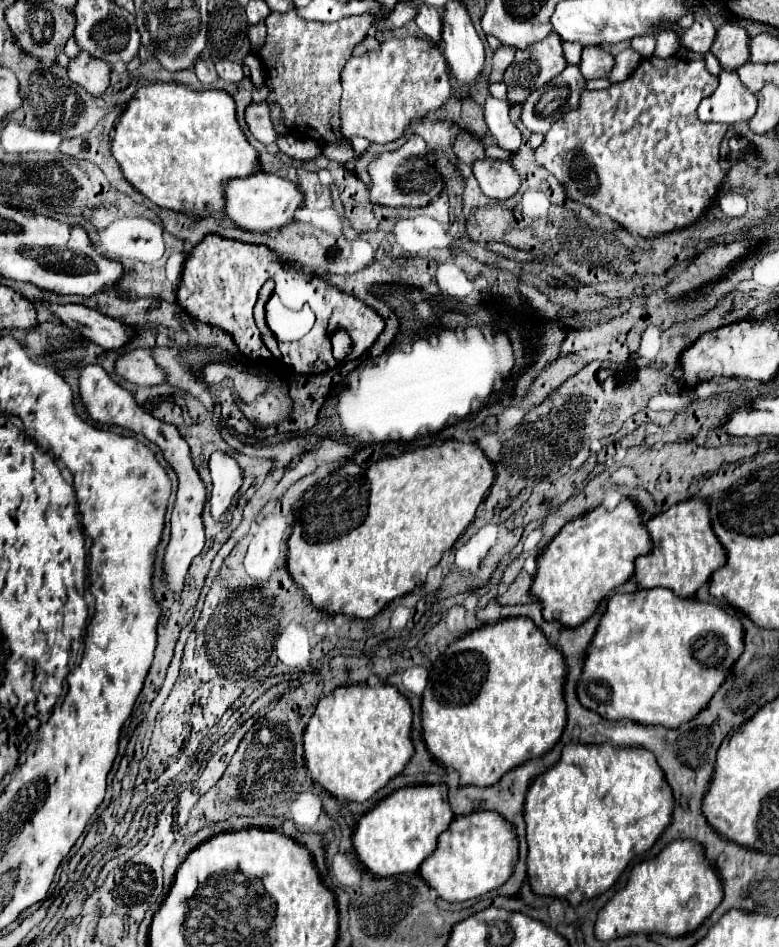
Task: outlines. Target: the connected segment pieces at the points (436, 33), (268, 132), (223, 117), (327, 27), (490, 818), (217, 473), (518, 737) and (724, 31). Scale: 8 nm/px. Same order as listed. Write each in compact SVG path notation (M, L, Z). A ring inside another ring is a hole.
M424 7L416 15L416 25L434 43L442 41L442 15L436 7Z
M252 103L246 109L246 123L250 131L256 135L256 139L264 145L276 145L278 133L274 125L270 123L270 113L266 103Z
M150 83L140 87L124 109L116 125L112 155L124 169L124 179L152 203L202 217L204 213L224 211L224 183L228 179L244 179L258 169L258 153L248 143L236 119L236 103L226 91L192 91L178 83Z
M294 11L268 15L268 37L260 49L264 72L268 75L266 102L275 102L282 107L284 123L290 129L304 131L320 143L346 139L340 135L340 73L350 59L352 49L366 37L374 19L376 15L364 13L336 23L308 23L298 19Z
M474 811L472 815L460 815L454 817L452 827L448 827L440 837L438 845L432 851L428 859L420 865L420 875L430 883L432 889L444 899L444 901L468 901L486 895L488 891L494 891L502 887L514 873L518 863L518 843L516 843L516 827L512 823L504 823L496 811Z
M214 451L208 465L212 477L212 493L208 497L208 507L212 519L220 519L220 515L230 507L232 497L242 485L242 469L230 455L222 451Z
M510 617L510 619L502 619L494 625L484 625L480 629L470 631L468 635L464 635L462 639L458 639L456 643L452 643L444 655L434 663L432 671L430 671L430 679L422 697L422 725L424 725L424 741L428 751L446 767L454 767L460 773L460 785L478 785L478 787L490 787L494 783L500 781L500 777L504 773L508 773L512 767L518 767L520 763L526 763L530 759L542 757L544 753L548 753L556 741L560 739L564 727L566 727L566 703L564 703L564 683L566 683L566 661L564 655L558 647L550 645L548 639L544 637L544 633L534 625L532 619L526 617Z
M730 21L718 27L716 41L712 45L712 53L720 61L720 65L728 71L736 71L740 63L748 61L748 43L750 37L742 23Z

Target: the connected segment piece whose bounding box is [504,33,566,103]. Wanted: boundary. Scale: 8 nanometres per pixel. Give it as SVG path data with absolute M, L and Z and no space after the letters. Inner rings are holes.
M550 33L546 39L534 43L524 51L516 51L516 61L504 73L508 85L508 99L512 103L524 103L524 99L536 89L550 83L566 67L562 53L562 39Z

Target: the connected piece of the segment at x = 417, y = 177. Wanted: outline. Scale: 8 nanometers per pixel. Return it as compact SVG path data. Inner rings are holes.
M412 137L404 147L394 153L384 153L368 167L372 177L370 201L384 207L424 207L440 195L444 181L436 167L436 159L420 137Z

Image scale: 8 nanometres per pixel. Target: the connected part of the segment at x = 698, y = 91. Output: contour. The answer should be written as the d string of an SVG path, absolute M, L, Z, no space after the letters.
M648 57L648 59L644 59L640 63L638 69L634 69L634 73L628 79L624 79L620 83L614 83L610 89L584 91L584 95L580 99L580 107L574 109L574 111L568 111L568 115L564 115L556 123L552 123L552 127L546 133L542 145L534 151L536 161L544 169L548 169L562 183L562 187L566 189L566 195L572 201L590 207L598 215L610 217L612 221L616 221L618 225L622 225L624 229L628 229L632 235L638 235L638 237L656 237L656 235L672 233L676 229L684 229L684 227L696 223L704 215L704 211L714 203L714 199L716 199L716 195L718 195L718 191L722 187L722 179L726 175L726 171L720 167L720 143L724 139L726 127L718 125L718 123L702 123L696 117L698 103L704 97L708 97L710 93L714 93L716 87L718 87L718 77L714 77L714 75L708 73L708 69L704 65L704 59L684 61L684 59L678 59L678 57L668 57L668 59Z

